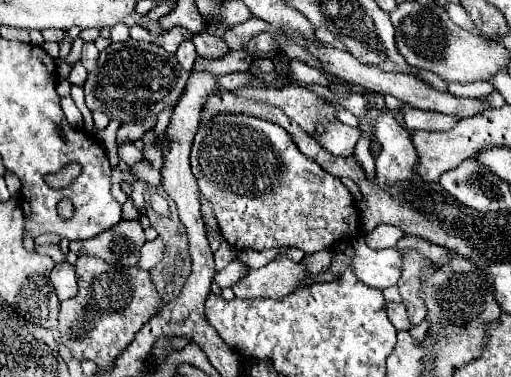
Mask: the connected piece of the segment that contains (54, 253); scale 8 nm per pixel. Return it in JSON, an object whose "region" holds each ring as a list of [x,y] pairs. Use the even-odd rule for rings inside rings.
{"region":[[[50,244],[44,246],[36,246],[35,252],[42,255],[50,256],[56,264],[65,262],[65,255],[60,250],[59,245]]]}

